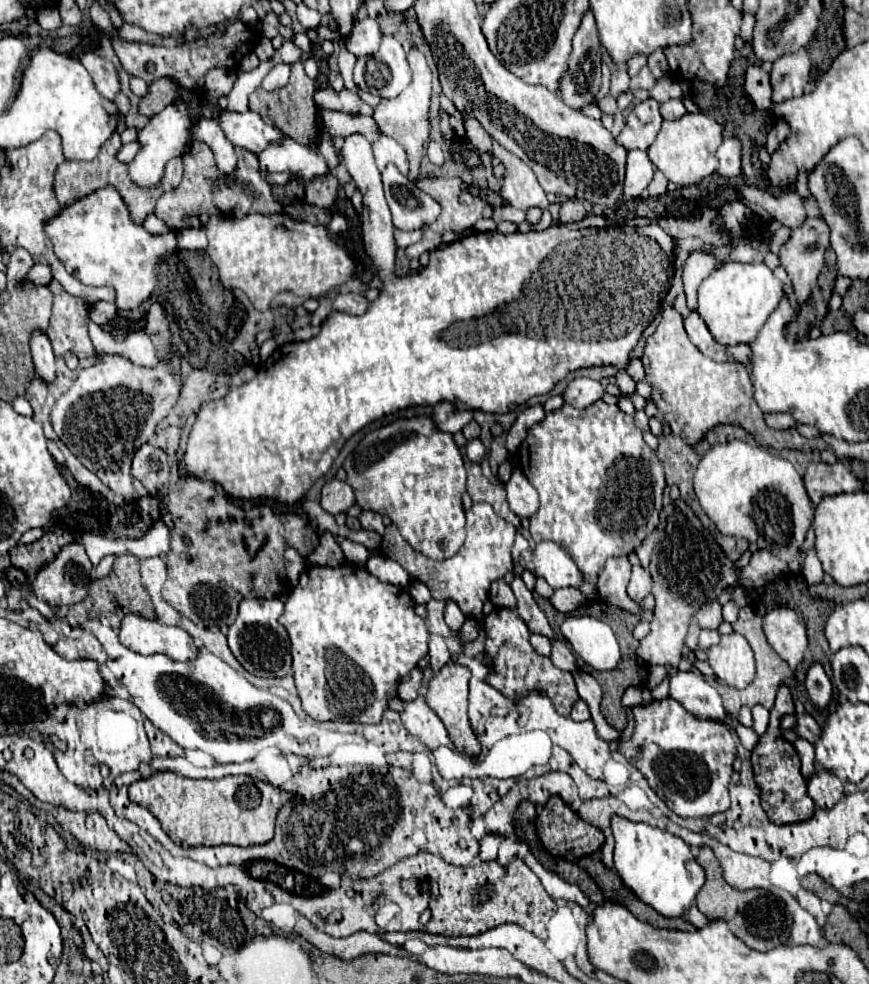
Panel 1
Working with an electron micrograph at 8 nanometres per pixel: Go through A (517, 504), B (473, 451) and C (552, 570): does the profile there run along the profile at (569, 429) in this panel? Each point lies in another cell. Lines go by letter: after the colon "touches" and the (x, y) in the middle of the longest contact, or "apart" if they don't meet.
A: touches (533, 487)
B: apart
C: touches (569, 557)

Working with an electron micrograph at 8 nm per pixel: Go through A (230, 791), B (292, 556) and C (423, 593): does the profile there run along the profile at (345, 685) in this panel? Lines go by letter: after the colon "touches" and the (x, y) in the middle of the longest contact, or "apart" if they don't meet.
A: apart
B: touches (298, 578)
C: touches (411, 596)

